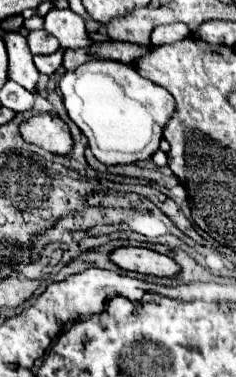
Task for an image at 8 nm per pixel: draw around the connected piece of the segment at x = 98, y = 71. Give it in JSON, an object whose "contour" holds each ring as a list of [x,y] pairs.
{"contour":[[[90,60],[60,80],[60,92],[70,120],[88,138],[92,154],[106,166],[148,160],[160,146],[162,128],[174,112],[174,98],[162,86],[142,78],[132,64]]]}

